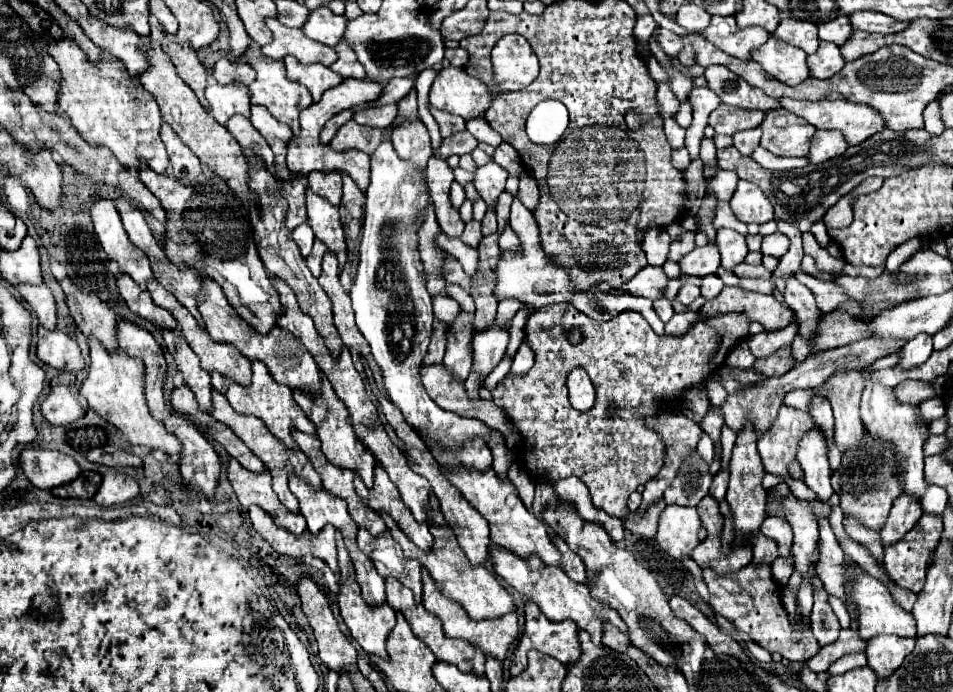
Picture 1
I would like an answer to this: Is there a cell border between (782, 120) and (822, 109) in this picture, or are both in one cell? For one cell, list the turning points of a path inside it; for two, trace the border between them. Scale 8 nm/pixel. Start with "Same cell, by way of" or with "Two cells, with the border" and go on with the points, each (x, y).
Two cells, with the border (780, 107), (806, 120), (816, 129)

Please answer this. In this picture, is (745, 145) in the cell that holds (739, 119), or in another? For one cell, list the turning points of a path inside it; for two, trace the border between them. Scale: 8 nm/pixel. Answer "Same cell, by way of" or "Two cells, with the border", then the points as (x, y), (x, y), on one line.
Two cells, with the border (732, 136), (737, 132), (745, 131), (751, 128), (756, 128), (757, 126), (762, 125)

